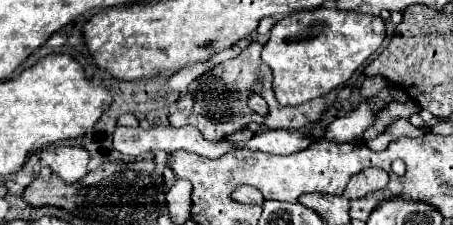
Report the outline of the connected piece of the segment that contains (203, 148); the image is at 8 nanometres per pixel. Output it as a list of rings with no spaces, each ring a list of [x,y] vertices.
[[[118,125],[114,131],[114,149],[124,155],[142,155],[148,151],[192,151],[202,157],[220,157],[232,149],[232,143],[222,139],[218,143],[206,141],[196,127],[122,127]]]

